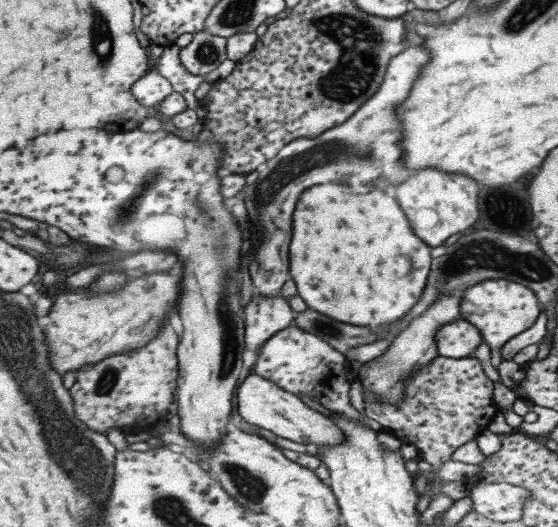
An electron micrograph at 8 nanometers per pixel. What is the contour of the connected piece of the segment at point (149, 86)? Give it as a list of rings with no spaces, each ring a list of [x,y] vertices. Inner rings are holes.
[[[156,68],[145,77],[141,77],[132,89],[137,100],[143,105],[152,107],[152,110],[158,108],[160,103],[174,92],[172,82],[163,77]]]

